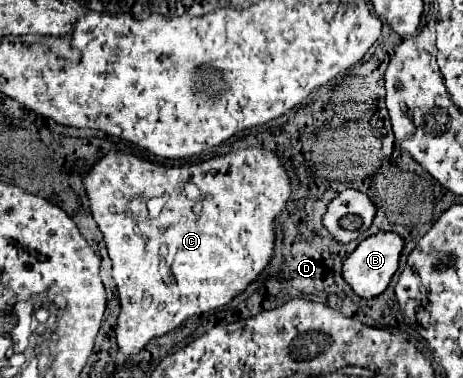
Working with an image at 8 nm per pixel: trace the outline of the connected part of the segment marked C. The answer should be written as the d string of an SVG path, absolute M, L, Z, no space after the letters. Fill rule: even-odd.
M263 148L235 150L191 166L168 166L139 158L129 151L112 150L89 170L83 182L91 214L105 236L109 258L113 262L113 280L117 282L121 298L117 322L121 362L143 350L151 338L181 326L185 318L217 310L243 292L271 258L275 240L273 218L285 208L291 194L283 160ZM191 176L211 176L211 188L207 180L197 182L199 190L211 190L211 200L203 202L199 214L191 210L193 202L187 200L185 194L185 184Z

